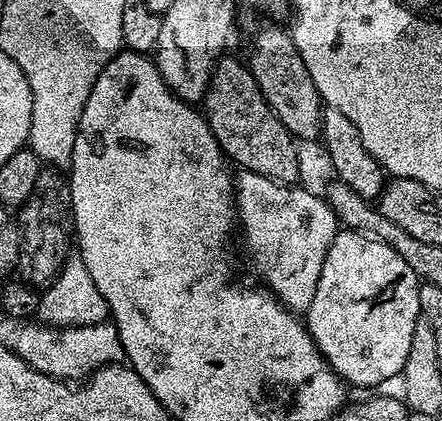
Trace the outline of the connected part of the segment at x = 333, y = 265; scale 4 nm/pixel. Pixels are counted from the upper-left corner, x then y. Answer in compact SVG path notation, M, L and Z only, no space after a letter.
M338 231L327 250L327 258L323 258L315 298L311 298L311 306L304 313L303 320L309 329L309 337L321 351L321 357L346 385L373 388L376 384L385 384L388 380L396 381L400 377L407 362L407 354L411 351L415 326L422 319L420 289L421 284L415 270L411 270L409 262L395 254L391 246L373 236L365 236L362 232Z

